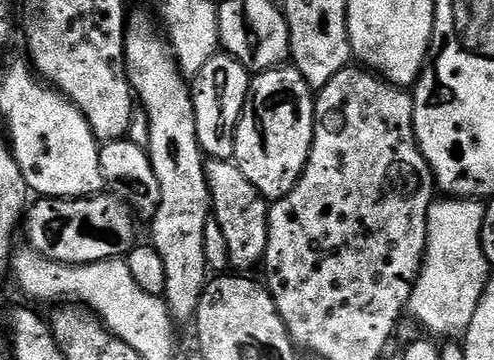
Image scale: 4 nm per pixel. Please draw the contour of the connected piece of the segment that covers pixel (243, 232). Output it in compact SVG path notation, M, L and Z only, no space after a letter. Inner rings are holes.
M212 158L203 167L205 176L207 177L207 186L211 190L211 204L213 207L213 222L218 226L221 236L225 236L225 244L227 245L227 260L232 267L236 266L236 271L247 272L250 266L258 267L263 261L263 254L267 251L267 211L268 203L257 192L257 188L253 188L253 184L249 184L249 180L245 180L245 172L241 172L241 168L236 166L234 161L226 158Z

